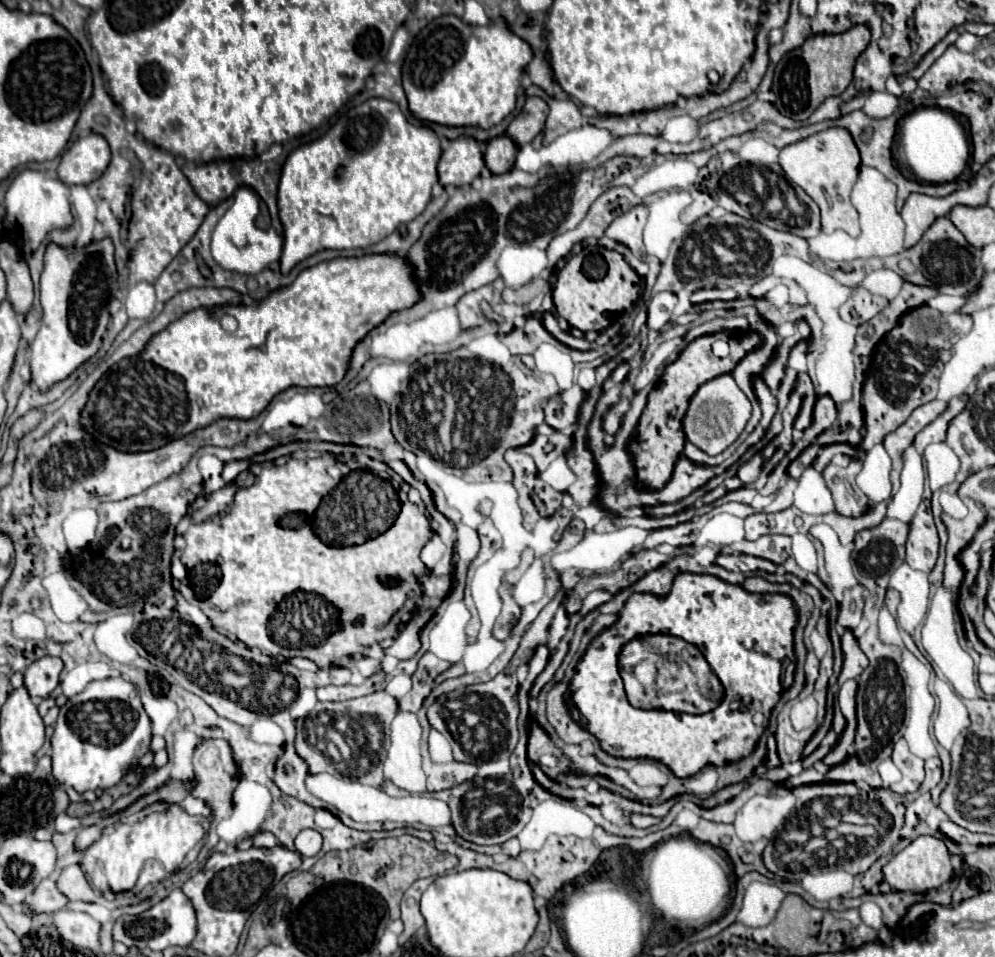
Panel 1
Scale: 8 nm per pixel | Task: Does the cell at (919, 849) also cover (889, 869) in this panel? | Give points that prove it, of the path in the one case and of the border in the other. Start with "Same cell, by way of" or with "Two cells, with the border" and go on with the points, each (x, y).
Same cell, by way of (903, 855)

